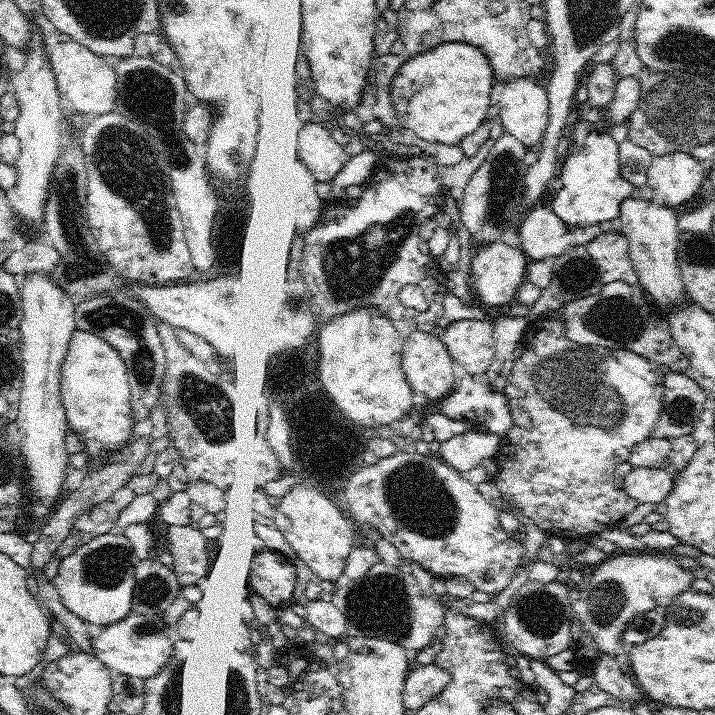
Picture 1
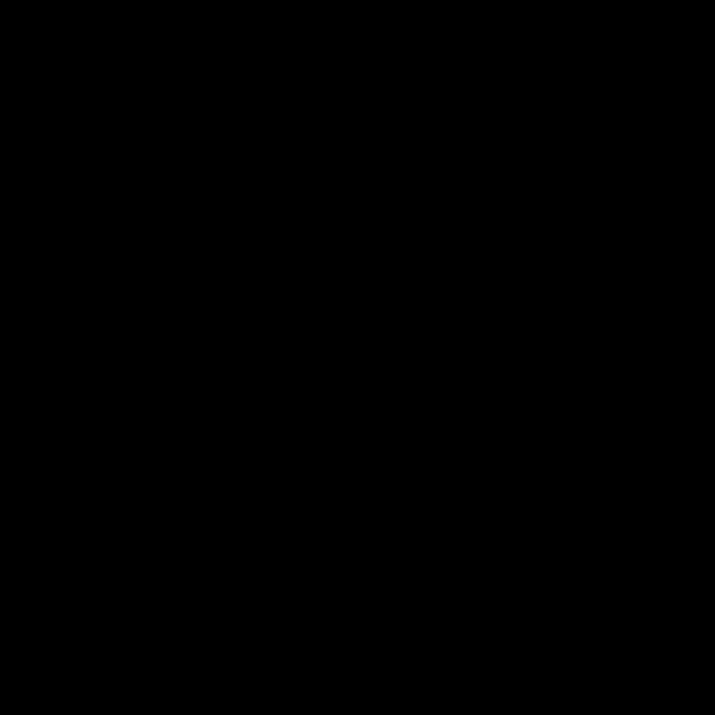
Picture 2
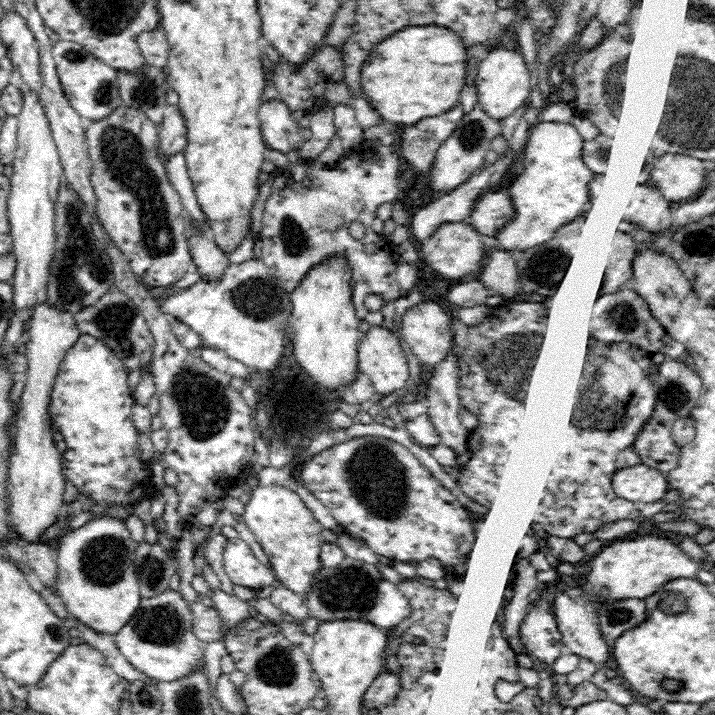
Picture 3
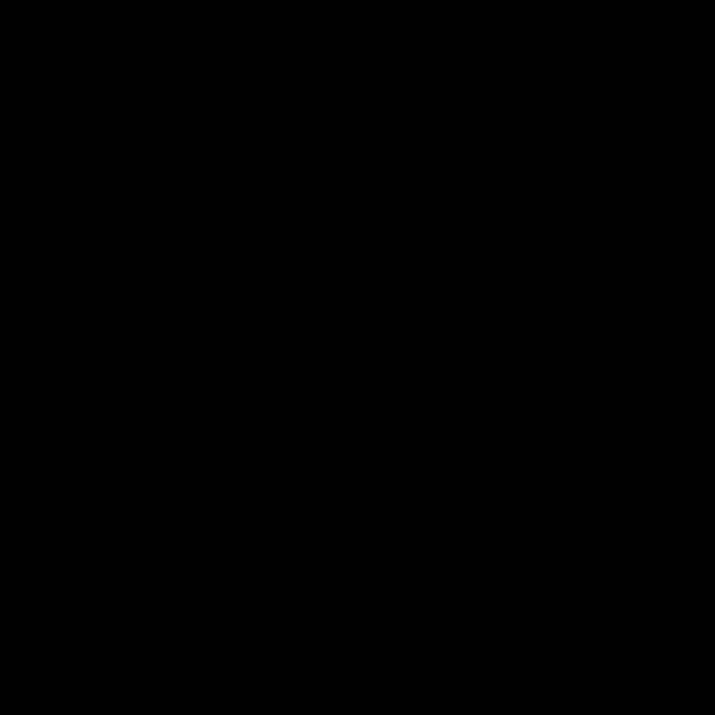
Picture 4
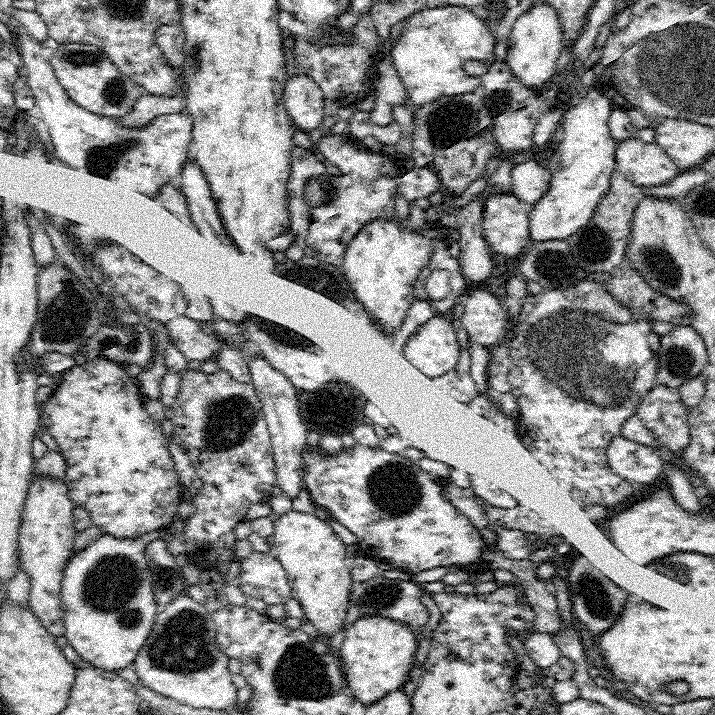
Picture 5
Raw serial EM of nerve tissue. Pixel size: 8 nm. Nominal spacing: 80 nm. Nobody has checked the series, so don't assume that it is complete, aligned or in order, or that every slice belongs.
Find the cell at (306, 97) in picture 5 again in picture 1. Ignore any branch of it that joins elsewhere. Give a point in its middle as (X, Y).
(323, 155)

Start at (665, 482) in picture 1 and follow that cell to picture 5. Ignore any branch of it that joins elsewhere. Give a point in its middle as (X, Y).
(634, 462)

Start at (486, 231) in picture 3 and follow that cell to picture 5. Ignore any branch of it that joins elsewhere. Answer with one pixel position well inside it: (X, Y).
(530, 182)

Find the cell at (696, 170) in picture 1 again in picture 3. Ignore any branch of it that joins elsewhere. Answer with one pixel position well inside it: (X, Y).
(680, 178)

